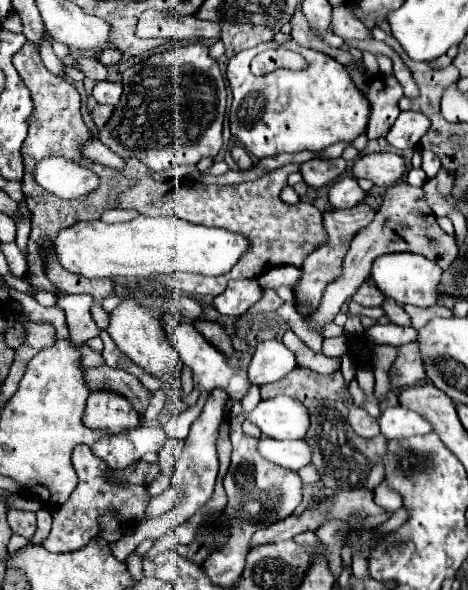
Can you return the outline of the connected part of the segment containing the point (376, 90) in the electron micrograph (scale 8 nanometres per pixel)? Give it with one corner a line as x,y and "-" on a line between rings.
376,75
368,81
370,93
370,119
368,119
368,139
380,139
386,137
390,127
394,125
396,117
400,115
398,101
404,95
402,85
396,81
396,77

